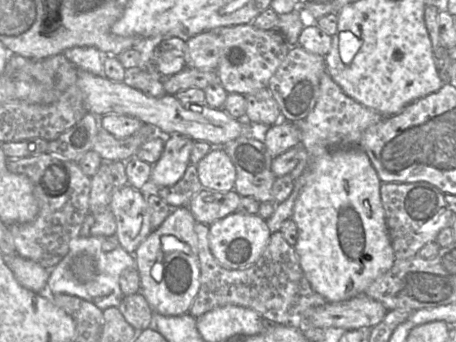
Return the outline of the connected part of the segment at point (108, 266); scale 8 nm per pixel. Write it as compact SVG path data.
M77 236L70 241L66 256L50 269L47 294L69 294L93 303L102 311L118 307L124 295L120 289L120 274L128 268L135 268L134 254L125 251L117 237Z

